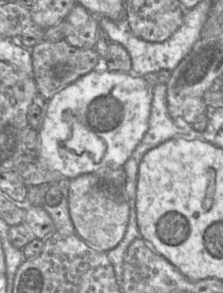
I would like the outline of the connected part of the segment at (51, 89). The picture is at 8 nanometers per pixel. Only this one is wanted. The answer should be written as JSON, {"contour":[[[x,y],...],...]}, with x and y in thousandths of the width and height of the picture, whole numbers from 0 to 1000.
{"contour":[[[291,133],[269,140],[197,137],[139,171],[148,263],[170,321],[220,341],[278,300],[399,249],[444,215],[448,195],[417,167],[363,167],[318,157]]]}

